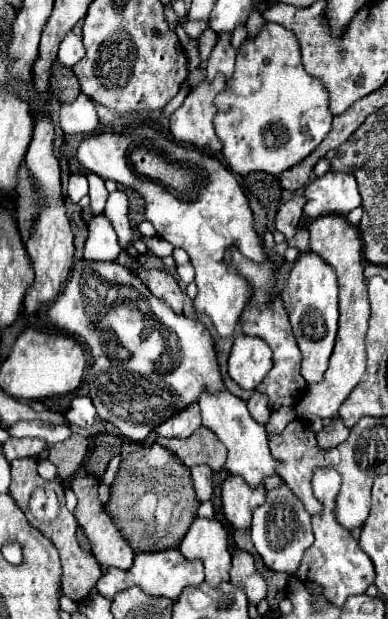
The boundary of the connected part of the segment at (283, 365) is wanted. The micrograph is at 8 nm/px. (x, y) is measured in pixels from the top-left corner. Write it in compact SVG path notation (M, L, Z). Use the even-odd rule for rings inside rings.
M229 247L229 251L225 253L225 263L227 263L227 267L237 269L253 285L253 295L249 297L247 307L243 309L243 315L241 315L241 329L245 335L261 337L273 351L273 369L267 373L267 377L263 379L263 383L255 391L265 393L269 397L269 409L277 411L281 407L297 405L307 383L299 373L301 353L299 353L297 341L291 333L289 315L285 311L285 305L281 305L281 295L277 291L277 265L275 265L275 261L271 261L265 247L263 247L263 255L265 255L265 261L255 263L251 259L243 257L237 247Z

